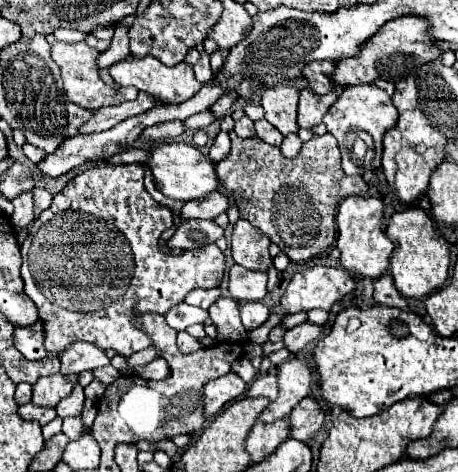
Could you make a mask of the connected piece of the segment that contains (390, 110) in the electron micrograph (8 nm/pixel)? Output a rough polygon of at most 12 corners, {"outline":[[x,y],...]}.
{"outline":[[375,84],[349,86],[323,116],[339,142],[363,130],[375,142],[397,122],[391,96]]}

